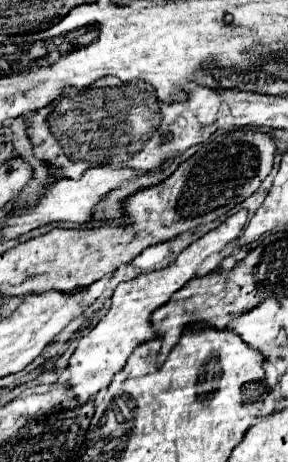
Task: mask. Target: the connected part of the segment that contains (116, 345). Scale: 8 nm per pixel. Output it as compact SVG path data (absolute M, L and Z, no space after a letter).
M246 210L236 212L234 216L228 216L226 222L222 222L216 230L210 230L208 234L204 234L202 238L198 238L192 246L188 246L178 258L176 262L168 264L166 268L154 270L154 272L146 272L140 274L138 278L130 280L130 282L122 282L118 284L118 288L112 294L112 308L110 312L104 316L96 324L96 328L88 336L84 336L78 342L76 352L70 358L68 370L70 370L70 384L72 384L72 392L78 396L78 402L86 402L90 398L96 398L100 394L100 390L124 368L128 356L144 342L154 340L154 328L150 324L150 316L156 308L164 306L170 296L174 292L178 292L188 280L192 280L196 276L198 266L214 252L220 252L228 242L236 240L246 224Z

